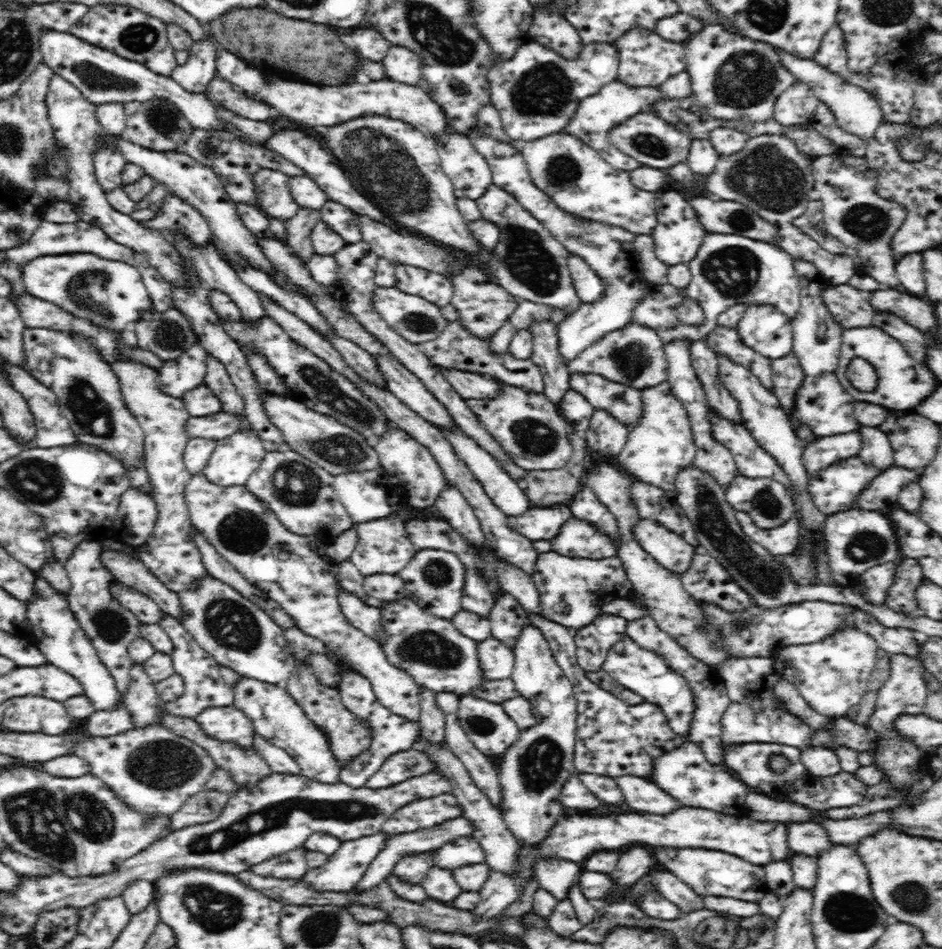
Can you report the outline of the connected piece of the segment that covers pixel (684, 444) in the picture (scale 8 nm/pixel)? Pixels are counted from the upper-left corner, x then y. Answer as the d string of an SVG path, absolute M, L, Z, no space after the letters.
M667 381L641 392L644 407L642 419L630 429L628 441L614 461L636 481L664 491L675 491L680 468L693 464L698 449L693 440L688 411L672 395Z

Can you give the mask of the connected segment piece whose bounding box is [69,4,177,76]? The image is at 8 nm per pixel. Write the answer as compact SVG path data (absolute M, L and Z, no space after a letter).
M99 4L90 7L88 13L69 32L72 35L97 47L108 49L114 54L146 65L160 75L169 76L177 67L174 49L168 40L167 24L144 12L117 4Z

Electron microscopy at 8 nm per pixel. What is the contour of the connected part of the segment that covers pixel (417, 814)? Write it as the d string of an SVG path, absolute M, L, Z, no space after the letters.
M444 793L432 798L420 799L399 808L382 827L388 836L429 829L461 816L456 797Z

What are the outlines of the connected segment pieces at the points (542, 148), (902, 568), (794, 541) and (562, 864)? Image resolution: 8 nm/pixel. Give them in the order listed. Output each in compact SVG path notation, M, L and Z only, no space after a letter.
M560 132L531 140L523 149L521 154L532 182L564 212L584 220L617 226L634 235L651 236L653 233L657 225L656 196L660 196L660 192L638 190L632 184L629 172L612 168L579 138Z
M901 557L895 570L893 585L888 588L885 604L894 612L912 618L921 616L916 600L916 588L924 578L923 570L917 560Z
M735 512L735 517L742 530L760 546L763 546L772 556L779 558L792 555L800 541L799 521L792 517L788 522L776 528L762 529L754 524L746 512Z
M544 858L534 864L534 875L540 883L539 888L548 891L556 900L568 899L568 891L578 882L580 866L576 862Z

